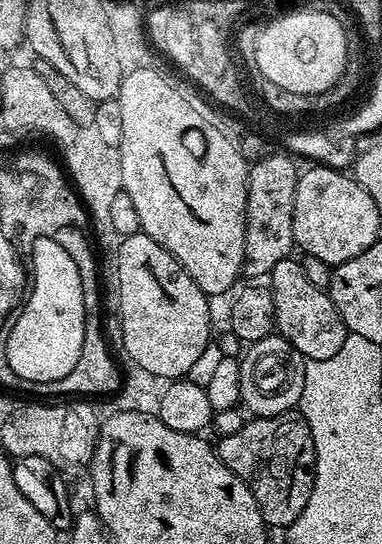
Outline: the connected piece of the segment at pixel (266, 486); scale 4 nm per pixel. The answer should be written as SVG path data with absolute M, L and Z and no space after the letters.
M289 412L269 418L253 417L232 436L220 438L214 449L222 464L230 468L254 492L258 500L264 524L269 528L287 528L310 500L316 475L316 453L314 436L299 413Z

